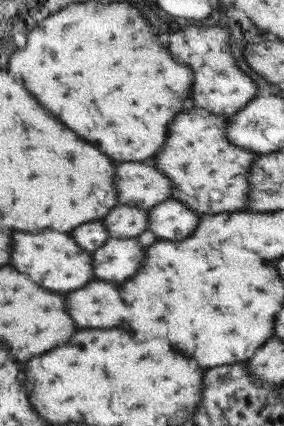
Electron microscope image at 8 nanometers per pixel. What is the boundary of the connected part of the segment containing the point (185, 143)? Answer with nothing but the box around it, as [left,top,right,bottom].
[152,108,261,216]

